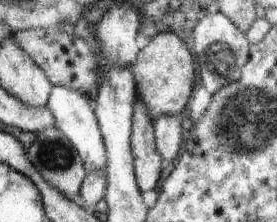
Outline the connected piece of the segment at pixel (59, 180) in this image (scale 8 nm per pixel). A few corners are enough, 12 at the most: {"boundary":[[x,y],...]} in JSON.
{"boundary":[[58,127],[35,133],[27,157],[67,199],[87,172]]}

